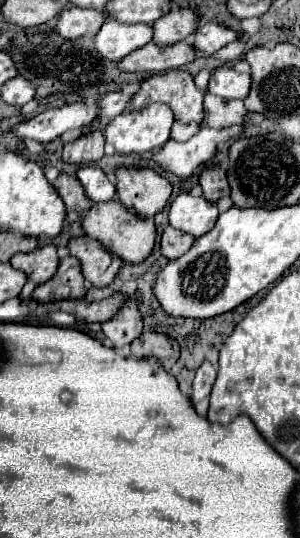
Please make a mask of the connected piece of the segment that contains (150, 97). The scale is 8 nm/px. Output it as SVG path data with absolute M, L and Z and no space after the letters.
M181 69L145 79L129 107L145 109L151 103L165 103L181 123L201 123L203 119L203 91L197 89L193 77Z

